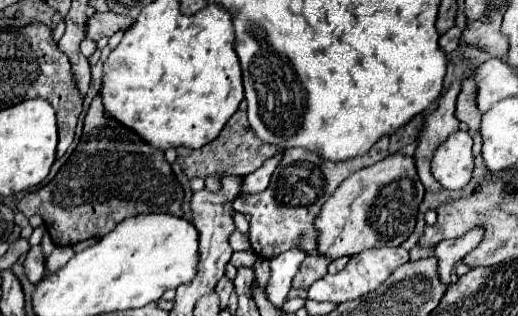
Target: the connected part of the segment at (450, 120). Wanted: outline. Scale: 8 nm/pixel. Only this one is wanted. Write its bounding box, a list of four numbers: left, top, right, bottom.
[414,80,462,192]

